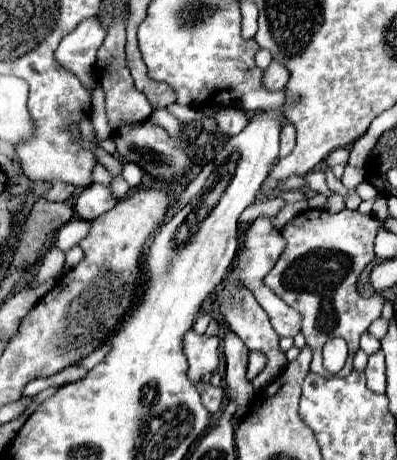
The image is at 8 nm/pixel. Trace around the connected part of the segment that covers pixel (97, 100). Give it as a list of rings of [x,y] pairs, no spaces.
[[[100,84],[96,86],[94,96],[92,96],[92,126],[94,126],[100,140],[112,136],[112,132],[108,128],[108,118],[106,118],[106,112],[104,112],[104,92],[102,92]]]

